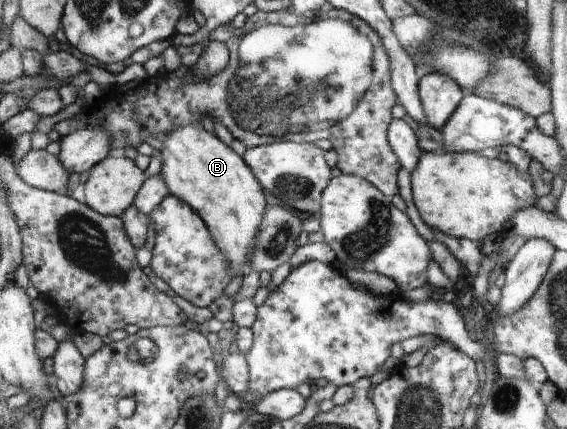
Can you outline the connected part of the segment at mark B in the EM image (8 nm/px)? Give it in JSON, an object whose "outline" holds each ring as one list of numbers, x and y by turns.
{"outline":[[204,122,178,128,172,134,161,139,164,142,164,149,158,151,163,157,163,167,160,174,165,179,169,193,176,196,180,201,186,202,204,219,213,240,217,242,217,246,229,264,232,278,237,275,244,277,252,270,250,263,253,247,256,245,256,238,270,197,244,158,236,154,216,135,212,135,212,131,208,133,204,127]]}

